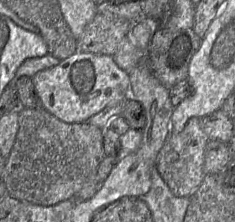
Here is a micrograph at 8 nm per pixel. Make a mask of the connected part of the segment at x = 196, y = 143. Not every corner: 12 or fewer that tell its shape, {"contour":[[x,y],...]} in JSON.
{"contour":[[201,118],[171,134],[157,170],[177,197],[206,177]]}

